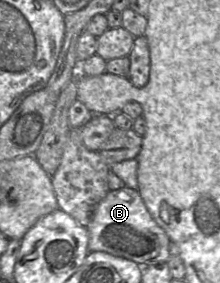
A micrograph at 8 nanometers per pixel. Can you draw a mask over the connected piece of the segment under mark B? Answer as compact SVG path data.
M125 186L118 190L110 190L95 208L86 229L89 234L89 252L105 252L131 260L141 267L167 263L169 259L171 241L152 218L139 192L135 189Z

